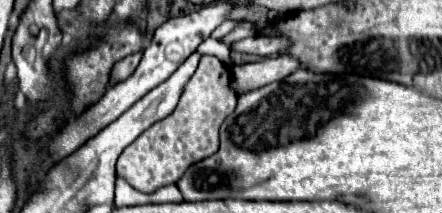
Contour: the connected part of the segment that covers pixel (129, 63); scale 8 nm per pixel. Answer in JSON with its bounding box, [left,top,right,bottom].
[112,50,142,82]

